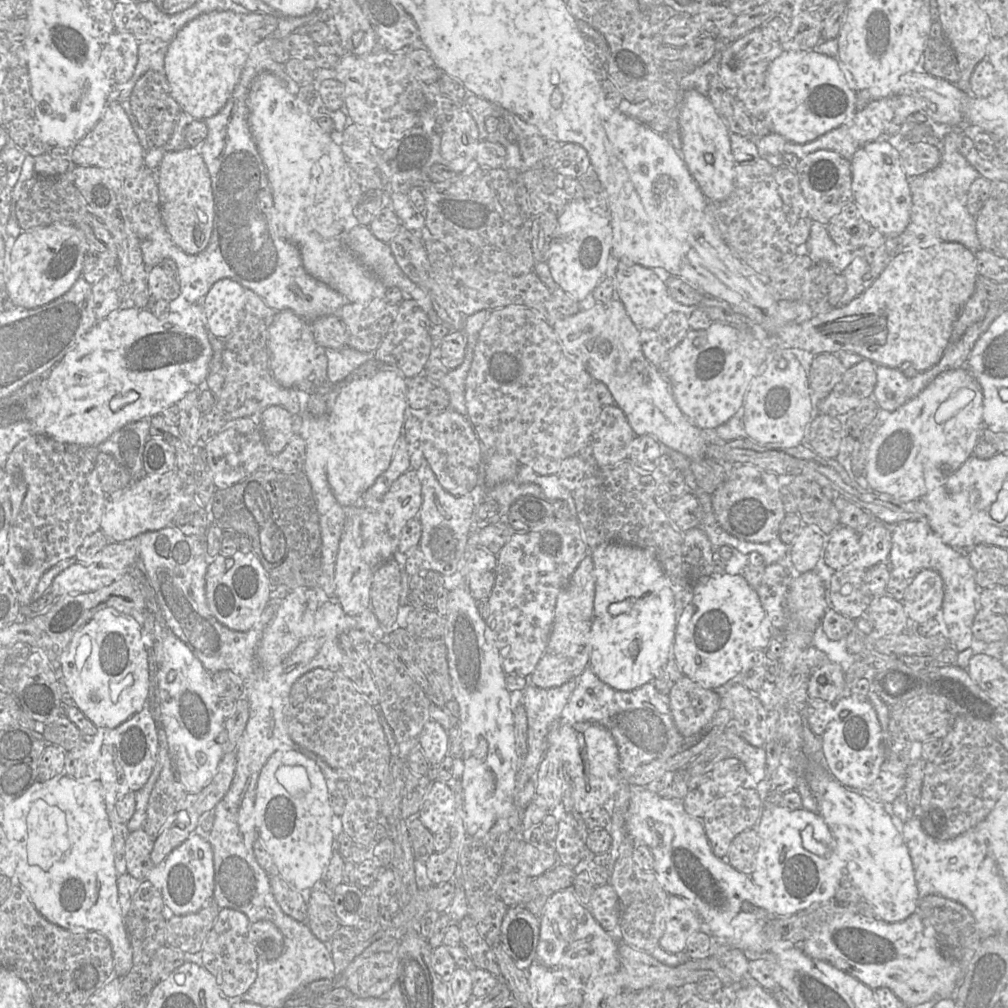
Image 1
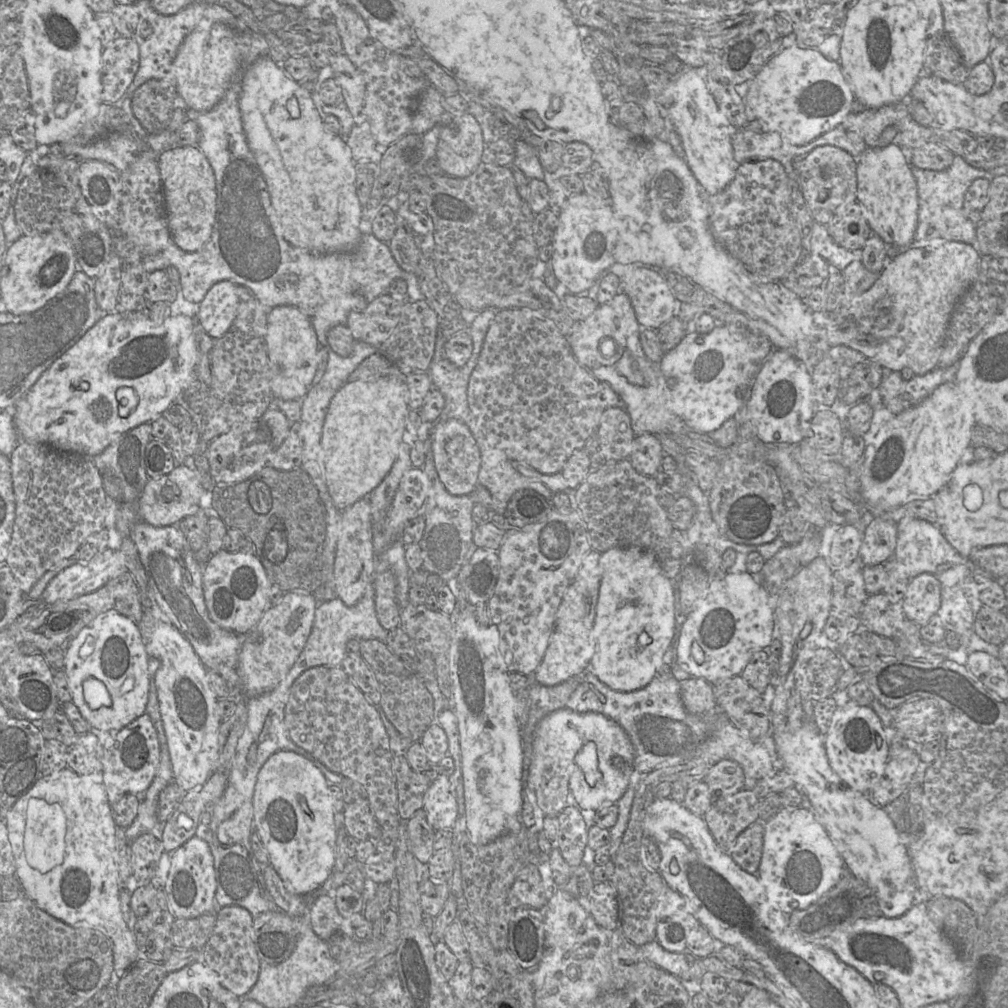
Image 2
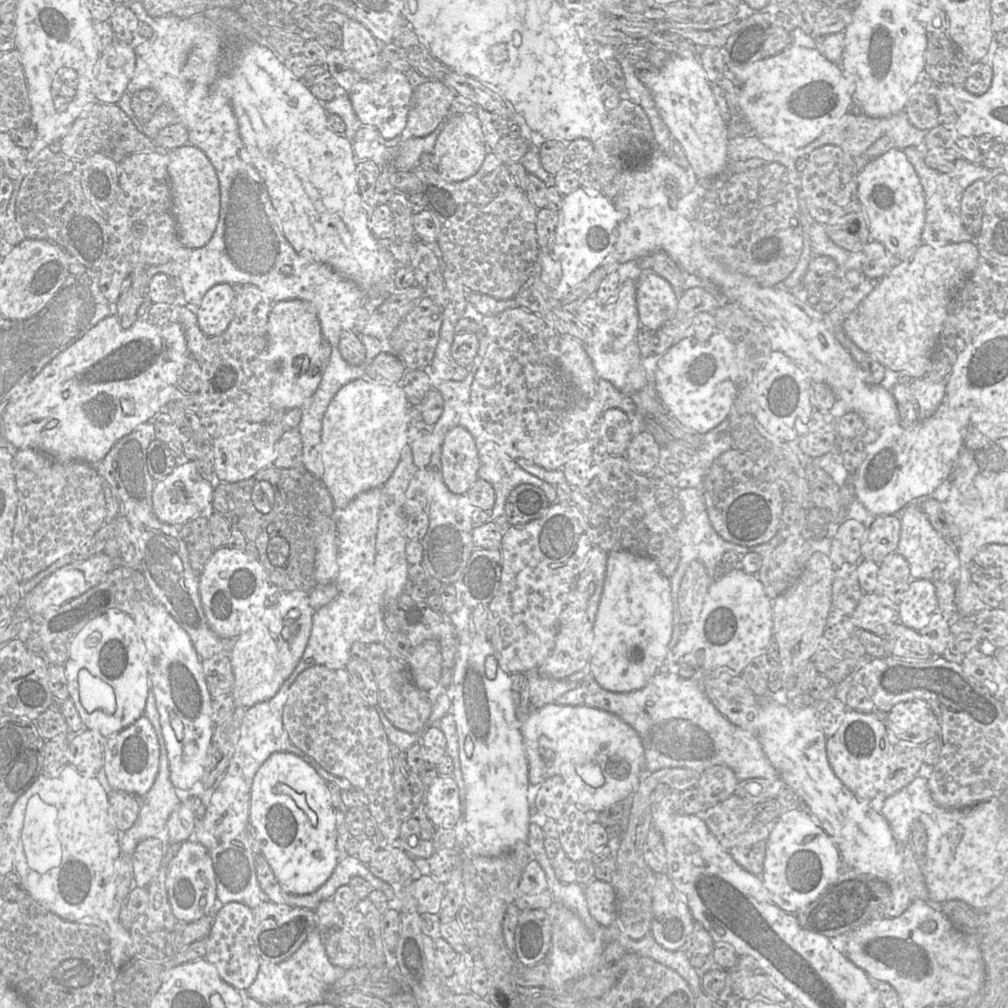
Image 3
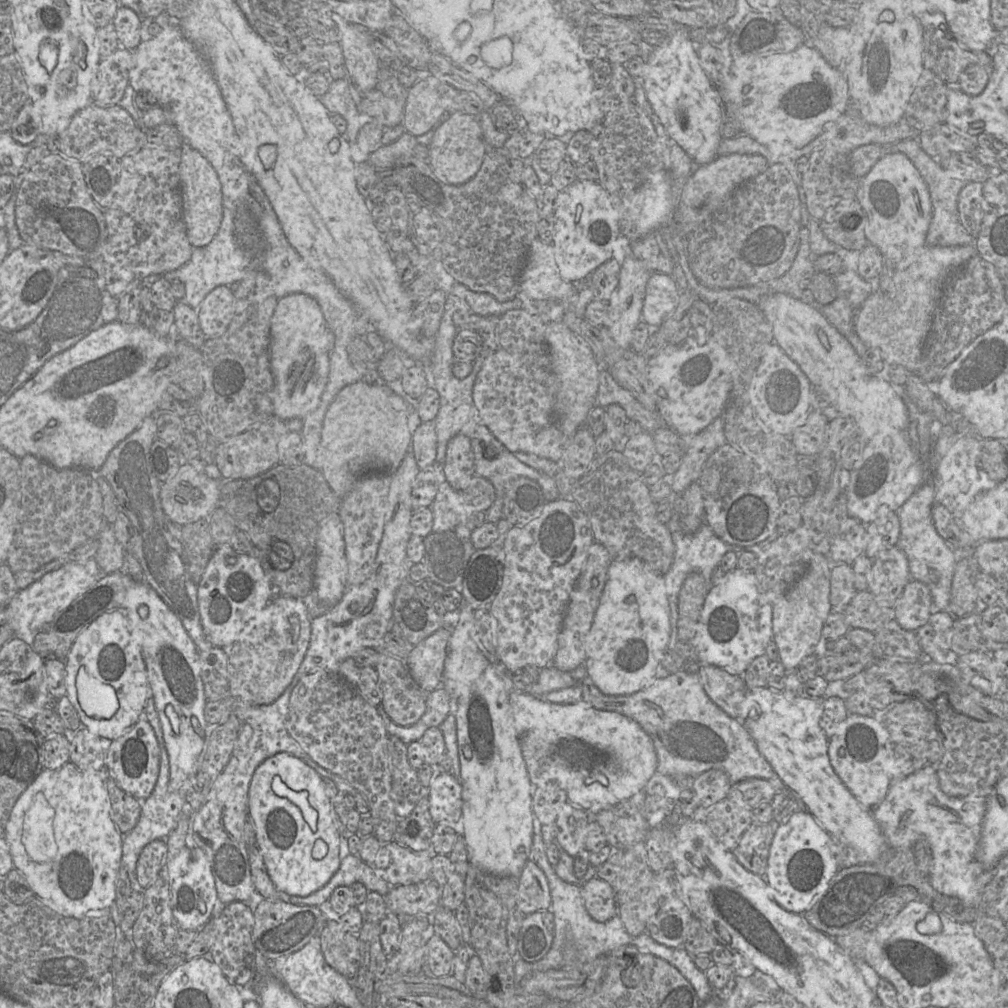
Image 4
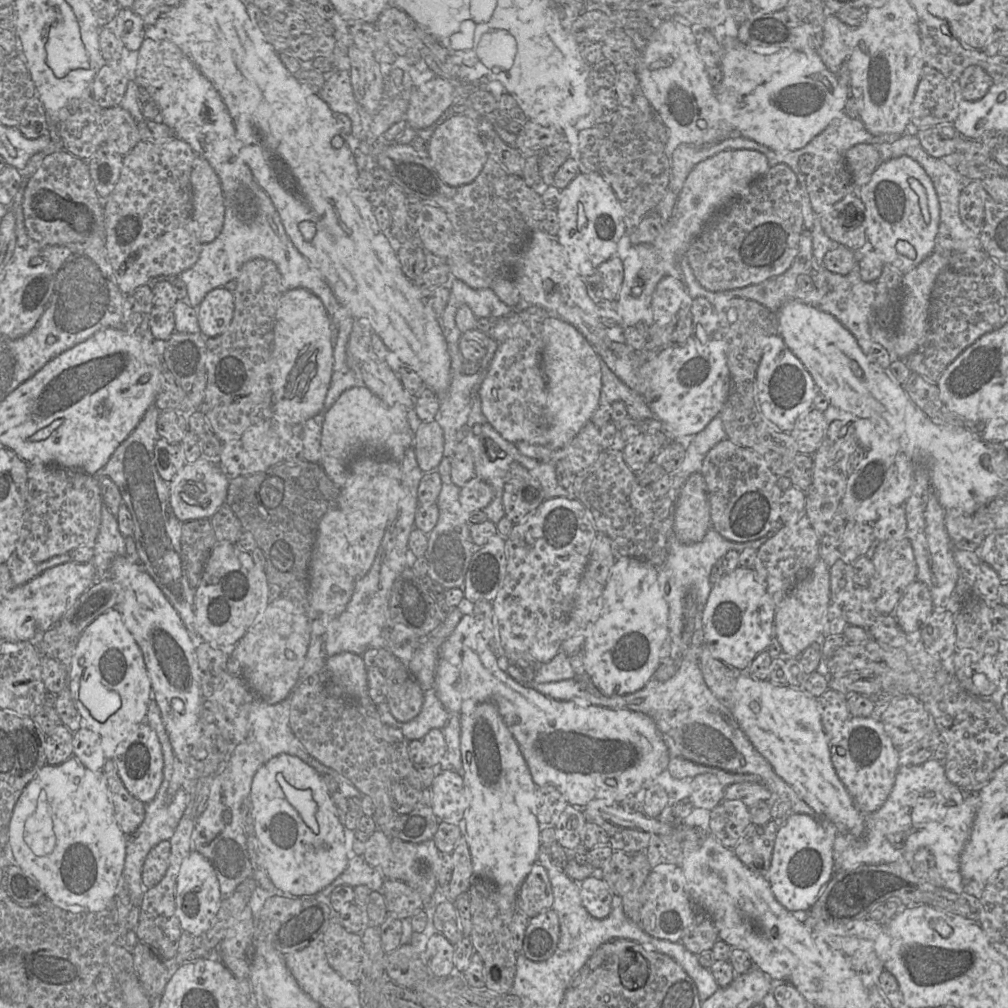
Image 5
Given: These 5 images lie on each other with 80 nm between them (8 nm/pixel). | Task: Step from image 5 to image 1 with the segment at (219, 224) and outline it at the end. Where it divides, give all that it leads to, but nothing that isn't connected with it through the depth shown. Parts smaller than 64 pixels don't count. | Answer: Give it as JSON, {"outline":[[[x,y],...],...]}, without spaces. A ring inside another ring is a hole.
{"outline":[[[198,148],[166,153],[156,170],[161,217],[173,243],[187,254],[199,254],[209,244],[213,230],[214,201],[211,178]]]}

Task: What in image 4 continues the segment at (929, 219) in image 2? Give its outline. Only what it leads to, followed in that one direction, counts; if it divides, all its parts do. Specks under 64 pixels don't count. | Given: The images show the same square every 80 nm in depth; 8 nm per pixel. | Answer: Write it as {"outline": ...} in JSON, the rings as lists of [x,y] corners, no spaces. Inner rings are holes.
{"outline":[[[908,138],[886,148],[905,154],[917,168],[928,186],[933,212],[926,236],[926,244],[930,246],[962,246],[974,244],[975,238],[963,227],[958,211],[958,197],[961,190],[970,182],[984,183],[987,179],[982,175],[971,174],[965,170],[948,170],[942,167],[938,159],[929,156],[920,146],[918,138]]]}

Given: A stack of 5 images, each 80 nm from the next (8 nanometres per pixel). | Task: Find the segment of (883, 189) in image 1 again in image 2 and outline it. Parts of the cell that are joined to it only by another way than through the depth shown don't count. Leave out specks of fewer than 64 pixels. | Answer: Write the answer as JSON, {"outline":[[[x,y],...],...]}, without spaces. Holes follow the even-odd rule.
{"outline":[[[898,145],[871,147],[857,158],[856,202],[862,207],[872,231],[886,244],[905,247],[912,243],[918,225],[918,188],[911,166]]]}

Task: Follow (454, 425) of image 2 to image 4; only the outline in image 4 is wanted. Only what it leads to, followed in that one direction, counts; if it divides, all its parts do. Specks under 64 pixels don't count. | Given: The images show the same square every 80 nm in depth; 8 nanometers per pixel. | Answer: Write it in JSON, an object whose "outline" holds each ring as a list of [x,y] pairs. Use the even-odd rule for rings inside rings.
{"outline":[[[458,434],[449,440],[443,469],[453,489],[463,491],[469,485],[475,473],[474,454],[467,436]]]}

